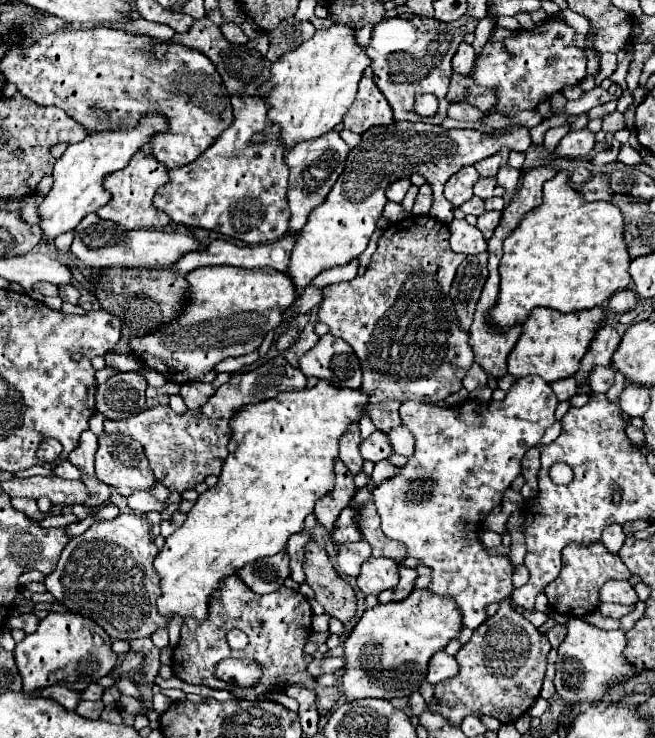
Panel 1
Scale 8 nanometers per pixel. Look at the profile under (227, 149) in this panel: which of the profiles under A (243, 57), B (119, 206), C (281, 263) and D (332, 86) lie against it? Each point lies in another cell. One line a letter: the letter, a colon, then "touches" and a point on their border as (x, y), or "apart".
A: touches (244, 93)
B: touches (154, 197)
C: touches (265, 243)
D: touches (271, 121)

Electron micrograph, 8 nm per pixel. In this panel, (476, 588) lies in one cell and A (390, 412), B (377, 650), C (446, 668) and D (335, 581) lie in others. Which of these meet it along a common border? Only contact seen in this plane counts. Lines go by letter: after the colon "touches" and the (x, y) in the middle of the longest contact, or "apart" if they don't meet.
A: touches (399, 414)
B: touches (451, 599)
C: apart
D: apart

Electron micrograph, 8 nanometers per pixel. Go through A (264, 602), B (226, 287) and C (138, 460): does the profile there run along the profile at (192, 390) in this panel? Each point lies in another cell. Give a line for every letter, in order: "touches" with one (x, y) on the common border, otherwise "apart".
A: apart
B: touches (191, 382)
C: apart

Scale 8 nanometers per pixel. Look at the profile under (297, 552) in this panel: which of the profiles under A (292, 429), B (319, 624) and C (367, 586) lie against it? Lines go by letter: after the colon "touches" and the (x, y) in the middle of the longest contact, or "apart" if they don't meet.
A: touches (290, 537)
B: apart
C: apart

